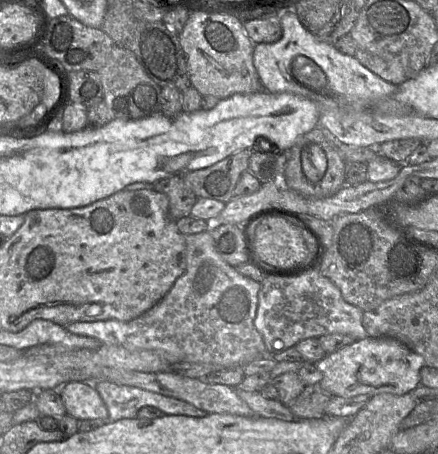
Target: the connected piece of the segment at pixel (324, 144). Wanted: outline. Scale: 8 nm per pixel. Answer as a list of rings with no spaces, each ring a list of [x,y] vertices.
[[[317,126],[300,136],[286,152],[283,177],[286,186],[297,193],[314,198],[329,197],[346,185],[345,161],[326,138],[325,131]]]

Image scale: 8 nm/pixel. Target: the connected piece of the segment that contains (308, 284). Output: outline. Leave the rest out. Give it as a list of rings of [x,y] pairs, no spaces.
[[[311,267],[290,277],[267,276],[262,280],[258,293],[254,326],[263,338],[267,354],[274,355],[295,346],[303,339],[318,338],[326,334],[340,333],[350,335],[355,340],[364,339],[368,337],[368,334],[362,325],[362,315],[363,311],[346,302],[339,288],[330,279],[323,276],[319,268],[314,269]]]

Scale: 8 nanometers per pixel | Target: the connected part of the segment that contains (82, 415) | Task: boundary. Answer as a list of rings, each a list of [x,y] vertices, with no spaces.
[[[67,382],[58,389],[66,414],[80,420],[108,421],[107,408],[93,383]]]

